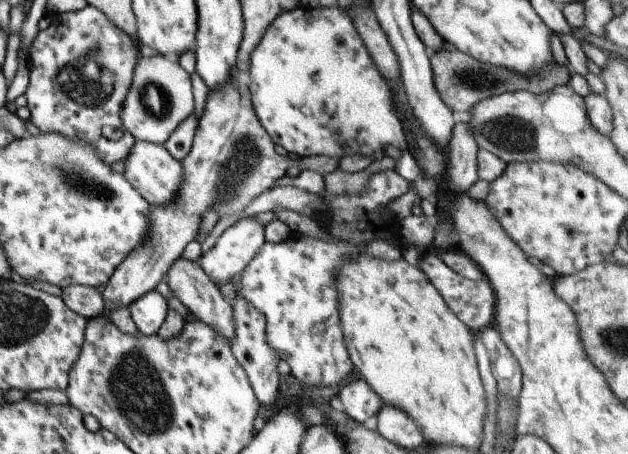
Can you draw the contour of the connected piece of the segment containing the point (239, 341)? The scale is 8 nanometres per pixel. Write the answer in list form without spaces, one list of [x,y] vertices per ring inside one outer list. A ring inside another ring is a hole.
[[[236,292],[234,297],[234,305],[232,305],[232,314],[234,314],[234,326],[236,326],[236,338],[232,338],[230,346],[232,354],[244,368],[244,372],[248,374],[256,398],[260,404],[270,406],[274,404],[279,394],[280,373],[278,372],[278,363],[280,356],[276,354],[276,350],[268,344],[265,330],[265,316],[256,310],[252,304],[248,304],[244,300],[244,296],[240,296]]]

